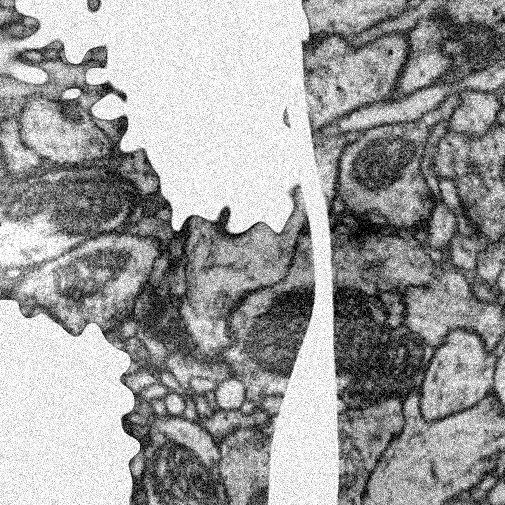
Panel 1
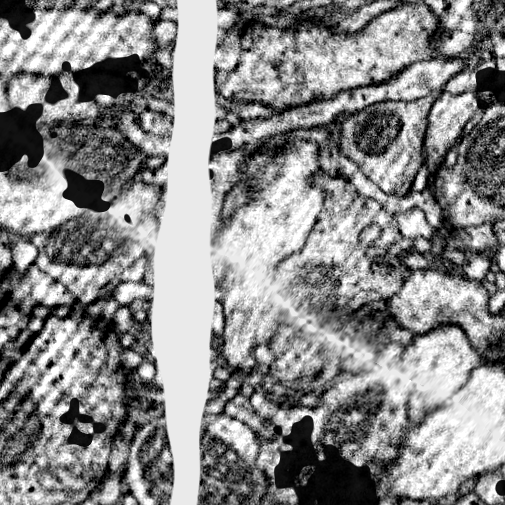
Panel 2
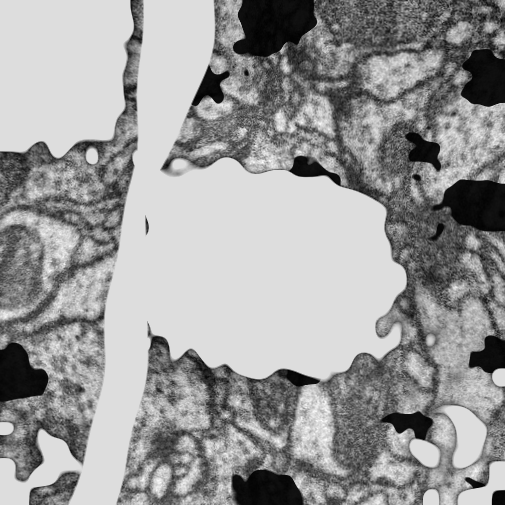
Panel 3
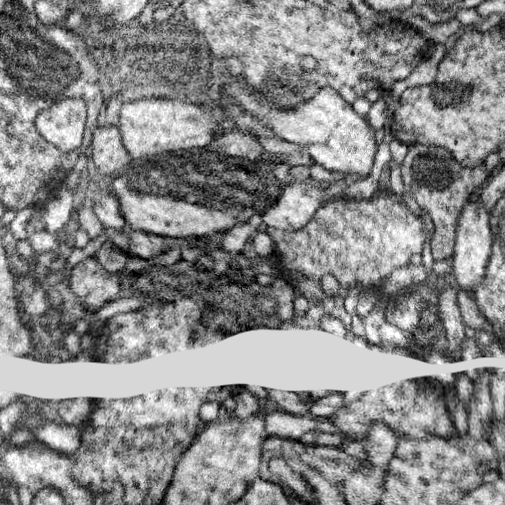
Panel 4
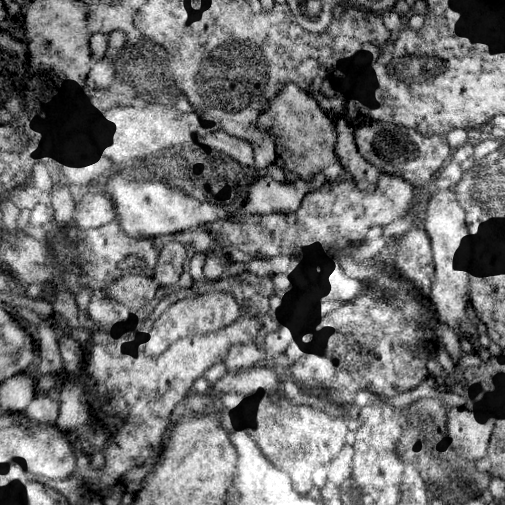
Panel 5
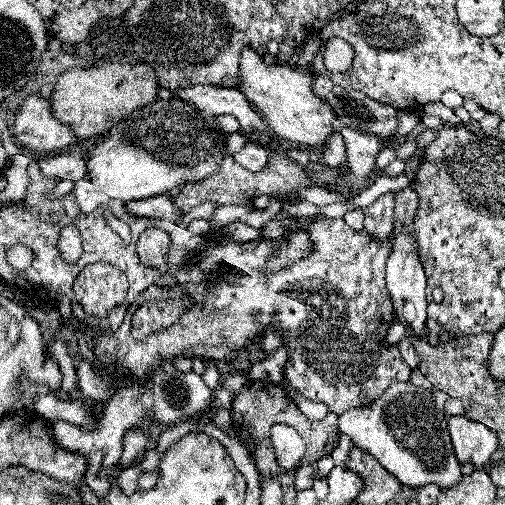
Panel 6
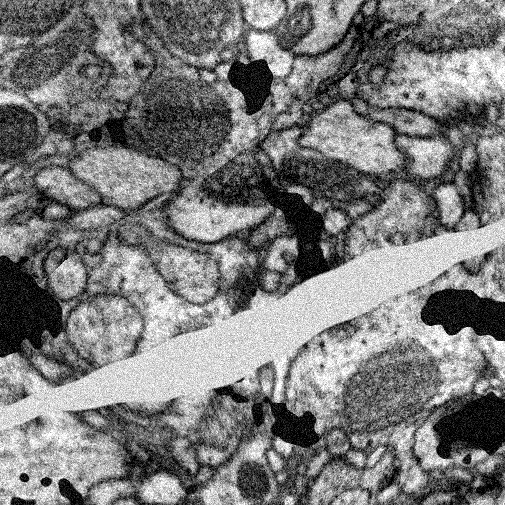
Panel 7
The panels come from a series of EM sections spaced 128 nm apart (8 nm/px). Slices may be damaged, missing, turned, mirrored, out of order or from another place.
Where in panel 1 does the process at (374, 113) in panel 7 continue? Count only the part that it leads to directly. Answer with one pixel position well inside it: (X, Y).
(380, 174)

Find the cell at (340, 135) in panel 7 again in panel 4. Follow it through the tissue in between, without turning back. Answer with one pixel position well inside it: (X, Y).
(343, 142)

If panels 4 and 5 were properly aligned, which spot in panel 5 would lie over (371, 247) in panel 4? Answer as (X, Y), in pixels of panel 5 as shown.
(325, 234)

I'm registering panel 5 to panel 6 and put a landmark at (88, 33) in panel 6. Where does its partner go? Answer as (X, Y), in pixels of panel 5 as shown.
(140, 74)

